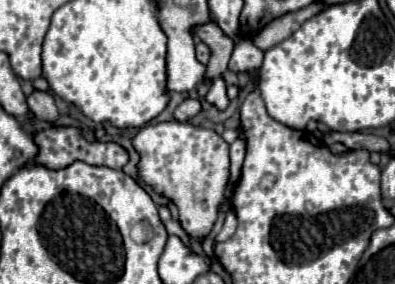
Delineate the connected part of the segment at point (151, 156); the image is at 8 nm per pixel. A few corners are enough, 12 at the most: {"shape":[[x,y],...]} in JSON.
{"shape":[[185,122],[141,128],[141,178],[191,238],[217,220],[229,144]]}

